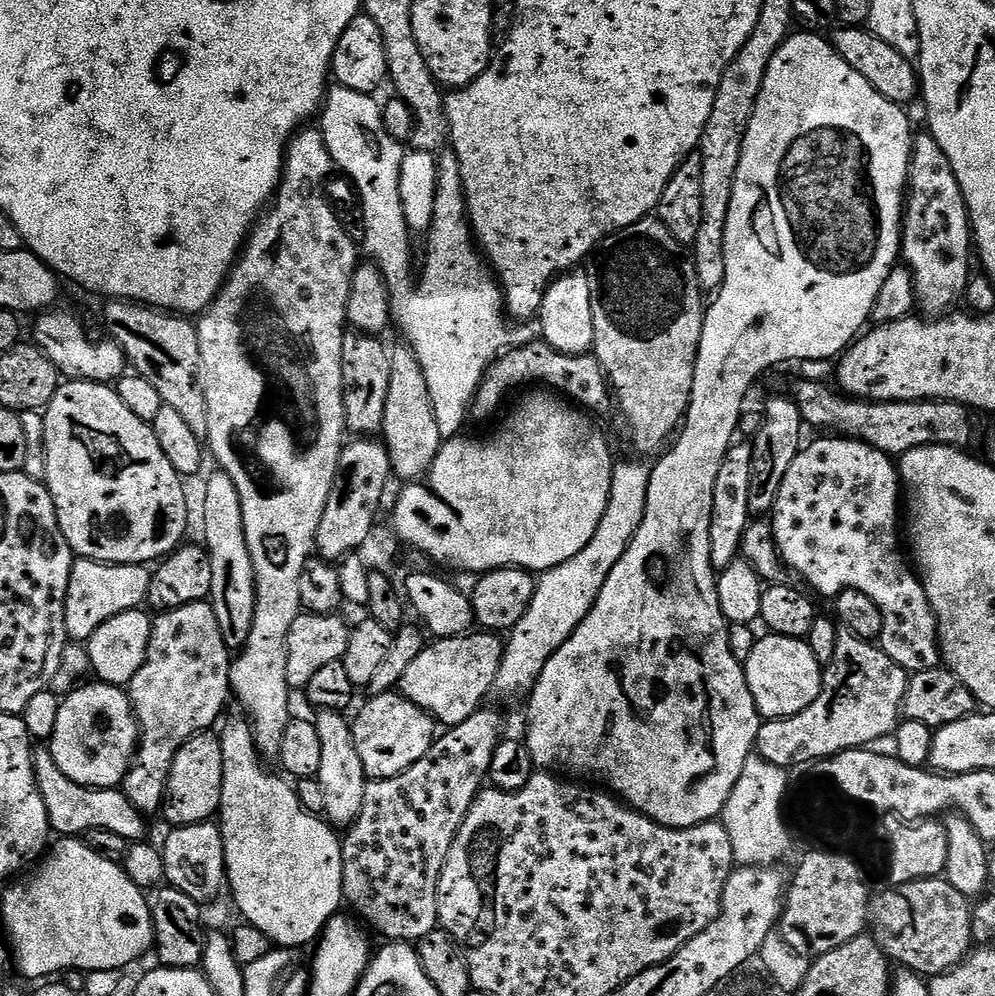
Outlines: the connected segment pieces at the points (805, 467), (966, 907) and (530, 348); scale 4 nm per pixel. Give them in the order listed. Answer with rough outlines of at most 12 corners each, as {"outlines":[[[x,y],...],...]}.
{"outlines":[[[851,438],[805,443],[770,513],[817,597],[874,598],[878,647],[941,667],[900,549],[902,481]],[[943,878],[888,886],[870,924],[924,978],[973,951],[972,907]],[[543,342],[497,356],[472,399],[490,419],[508,391],[547,386],[592,414],[610,404],[595,355]]]}

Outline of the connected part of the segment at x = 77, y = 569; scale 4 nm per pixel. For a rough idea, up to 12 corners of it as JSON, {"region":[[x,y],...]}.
{"region":[[77,559],[64,607],[69,641],[147,601],[142,564]]}

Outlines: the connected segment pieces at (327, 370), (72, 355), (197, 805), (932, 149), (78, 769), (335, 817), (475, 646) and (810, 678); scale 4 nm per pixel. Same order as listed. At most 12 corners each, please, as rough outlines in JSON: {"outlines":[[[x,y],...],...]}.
{"outlines":[[[319,127],[196,324],[242,502],[261,757],[346,443],[352,236]],[[60,307],[35,317],[34,343],[61,377],[108,384],[125,375],[124,349],[88,340]],[[215,731],[184,743],[164,783],[169,825],[220,811],[222,746]],[[931,132],[912,142],[900,250],[919,311],[965,299],[974,237]],[[123,687],[61,699],[50,751],[87,788],[123,785],[140,726]],[[317,711],[327,823],[344,830],[362,814],[369,779],[349,717]],[[472,630],[431,641],[398,691],[445,729],[481,711],[504,644]],[[764,634],[744,677],[761,717],[798,714],[820,693],[807,639]]]}

